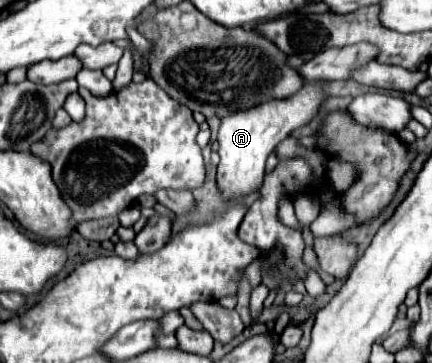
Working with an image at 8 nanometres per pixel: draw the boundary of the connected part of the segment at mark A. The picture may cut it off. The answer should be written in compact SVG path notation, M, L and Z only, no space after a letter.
M322 81L304 83L304 87L288 99L268 101L258 107L238 111L222 119L222 125L218 131L220 163L218 163L218 173L216 173L216 185L224 201L236 201L252 193L258 193L258 189L262 187L264 173L266 173L268 155L274 151L274 147L282 139L286 139L294 129L302 127L318 113L318 107L324 97L326 95L322 91Z

